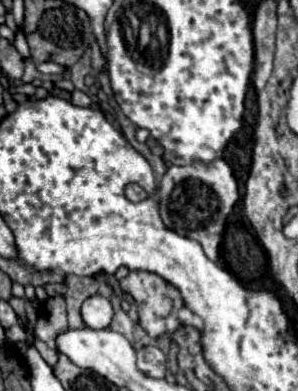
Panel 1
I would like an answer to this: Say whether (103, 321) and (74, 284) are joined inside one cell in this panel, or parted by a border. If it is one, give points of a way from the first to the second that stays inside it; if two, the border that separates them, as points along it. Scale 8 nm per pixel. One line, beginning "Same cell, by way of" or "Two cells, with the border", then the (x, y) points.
Two cells, with the border (85, 326), (84, 322), (82, 321), (81, 313), (83, 302), (86, 299), (88, 299), (88, 297), (92, 297), (94, 295), (99, 294)

